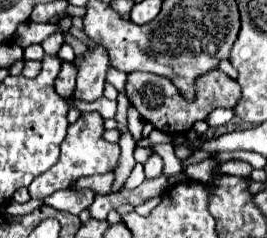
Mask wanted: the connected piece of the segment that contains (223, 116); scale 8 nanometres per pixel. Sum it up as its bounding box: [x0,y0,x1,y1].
[207,108,233,128]

